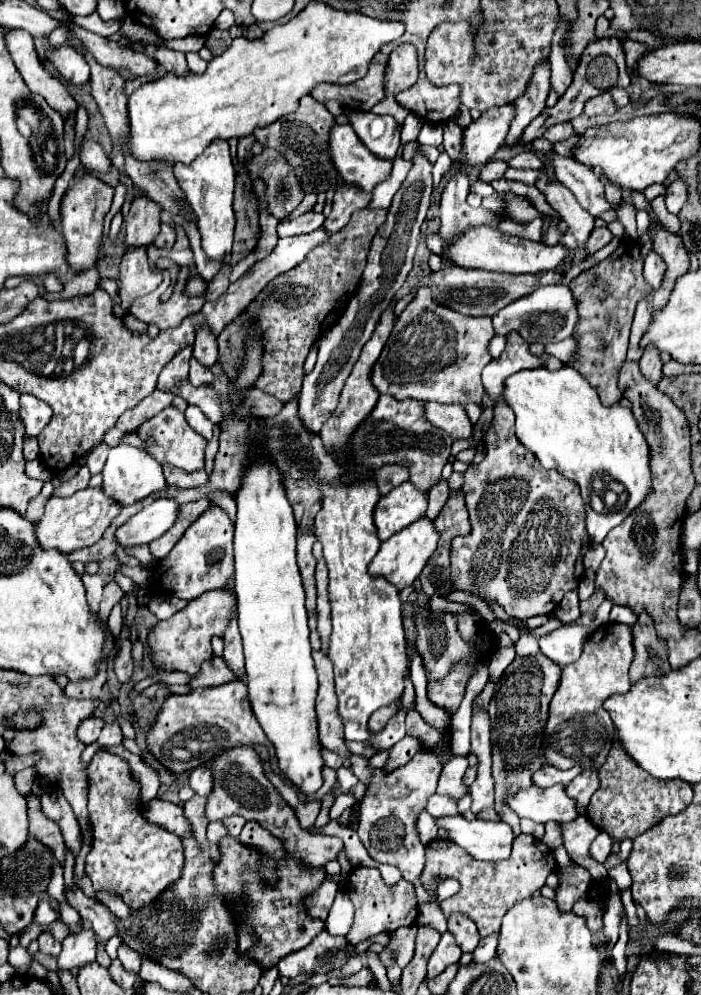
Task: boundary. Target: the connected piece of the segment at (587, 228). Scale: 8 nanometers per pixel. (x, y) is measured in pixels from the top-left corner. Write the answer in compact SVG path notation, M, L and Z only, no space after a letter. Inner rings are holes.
M542 167L540 175L534 183L538 187L538 191L546 197L546 201L550 203L550 207L554 211L560 213L560 217L568 223L568 231L562 235L562 239L558 241L564 247L574 247L576 249L576 259L574 263L580 263L586 259L582 247L586 243L586 239L590 237L596 218L600 218L607 223L614 222L618 219L616 211L611 209L604 212L598 217L592 217L586 209L580 207L580 203L574 199L572 191L566 189L562 183L558 181L550 181L548 171Z

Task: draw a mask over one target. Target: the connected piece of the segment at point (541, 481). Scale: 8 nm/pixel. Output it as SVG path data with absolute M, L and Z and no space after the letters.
M500 401L498 407L494 407L494 419L484 433L482 439L486 447L486 455L482 463L472 465L464 473L464 485L462 493L466 497L466 507L470 513L470 535L456 537L452 541L452 581L458 591L470 591L474 595L480 595L482 599L496 601L504 607L508 617L514 619L528 619L536 615L548 615L556 609L556 605L562 601L564 593L578 587L580 575L584 575L584 537L586 537L586 513L584 513L584 501L580 497L578 485L562 475L558 471L544 469L536 455L530 453L514 435L514 413L510 407Z

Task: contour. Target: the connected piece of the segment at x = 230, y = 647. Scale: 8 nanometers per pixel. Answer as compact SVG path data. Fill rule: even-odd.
M236 617L228 623L228 627L224 631L224 653L222 653L222 659L232 669L232 673L236 675L236 679L244 679L245 661L243 644L242 639L240 639Z

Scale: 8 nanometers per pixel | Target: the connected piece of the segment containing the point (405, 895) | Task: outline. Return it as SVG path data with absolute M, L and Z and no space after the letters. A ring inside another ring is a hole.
M354 867L346 881L346 893L356 909L354 925L346 937L350 941L350 945L358 945L378 933L394 933L398 927L416 923L418 905L416 905L414 885L410 881L400 879L396 885L388 887L382 881L382 875L376 867Z

